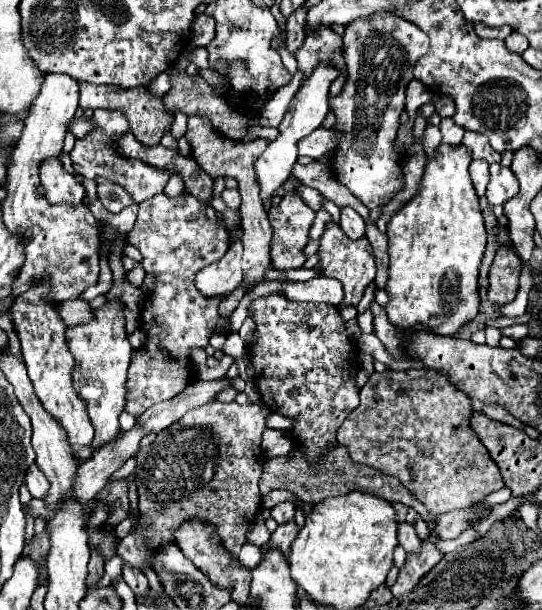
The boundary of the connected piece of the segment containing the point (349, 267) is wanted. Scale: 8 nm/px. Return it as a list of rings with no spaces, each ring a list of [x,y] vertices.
[[[327,223],[325,225],[325,231],[319,239],[319,261],[317,265],[313,267],[319,275],[325,275],[325,277],[333,277],[337,281],[343,283],[343,301],[337,305],[337,309],[343,309],[343,307],[355,307],[361,297],[363,297],[363,291],[367,289],[367,285],[375,279],[375,257],[373,257],[373,249],[367,241],[367,237],[361,237],[359,241],[351,241],[343,229],[335,223]]]

